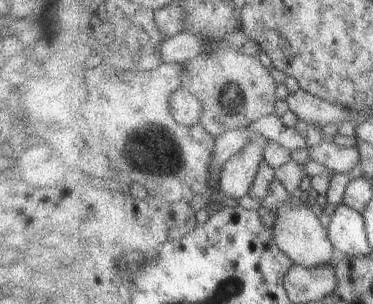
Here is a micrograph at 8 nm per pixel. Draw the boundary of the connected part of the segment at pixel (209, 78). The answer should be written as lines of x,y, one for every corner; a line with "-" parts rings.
208,50
183,64
182,85
203,105
199,126
204,126
204,131
215,138
229,131
246,129
258,118
275,114
277,83
257,57
236,50

